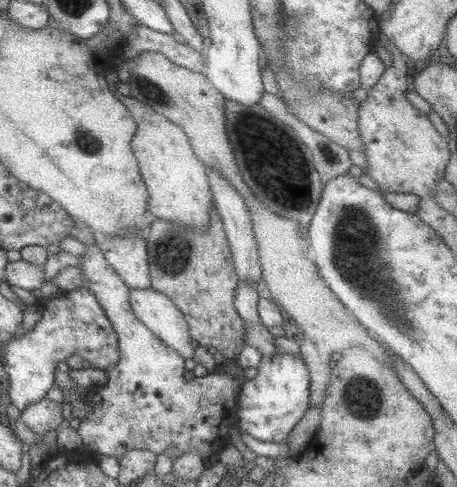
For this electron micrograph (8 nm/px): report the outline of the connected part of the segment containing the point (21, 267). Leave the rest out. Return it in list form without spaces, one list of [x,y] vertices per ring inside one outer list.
[[[18,260],[6,264],[6,283],[15,290],[25,288],[34,293],[47,284],[44,274],[45,268]]]

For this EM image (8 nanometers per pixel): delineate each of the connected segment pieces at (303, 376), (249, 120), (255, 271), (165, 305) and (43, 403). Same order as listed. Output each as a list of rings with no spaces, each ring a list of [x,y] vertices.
[[[276,352],[273,357],[263,356],[257,369],[256,377],[243,384],[237,398],[237,431],[264,442],[282,444],[310,408],[311,376],[301,355],[284,352]]]
[[[226,99],[225,119],[228,141],[234,151],[240,177],[252,190],[252,195],[276,215],[295,220],[302,237],[309,236],[309,226],[323,189],[312,152],[289,124],[270,114],[259,102],[246,106]]]
[[[205,166],[205,168],[208,174],[208,183],[210,183],[209,189],[212,190],[212,195],[214,195],[215,208],[223,220],[223,227],[229,240],[234,261],[234,270],[236,270],[240,281],[258,285],[263,278],[263,270],[255,232],[253,231],[253,220],[252,216],[250,216],[250,210],[248,210],[244,198],[236,192],[235,186],[229,185],[225,178],[216,174],[216,170],[212,170],[210,166]]]
[[[150,287],[129,289],[129,301],[135,315],[160,340],[184,358],[195,358],[188,323],[172,299]]]
[[[42,399],[20,412],[21,420],[31,428],[36,435],[44,435],[57,429],[67,417],[68,406],[64,403]]]

